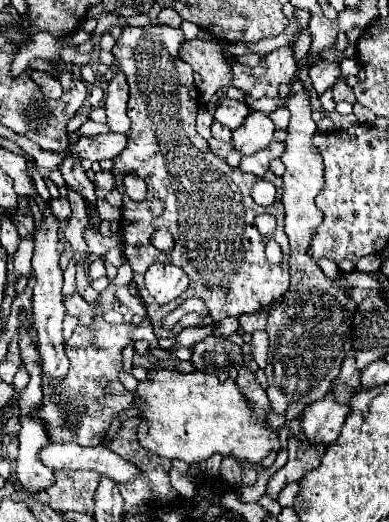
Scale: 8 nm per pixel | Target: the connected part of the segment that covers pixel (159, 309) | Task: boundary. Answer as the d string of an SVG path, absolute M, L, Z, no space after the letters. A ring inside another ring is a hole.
M134 274L134 280L136 280L136 284L138 284L138 292L140 292L140 298L144 300L144 304L146 304L146 310L148 310L148 316L150 316L150 320L152 320L152 324L154 324L154 330L156 330L156 336L160 338L160 336L168 336L168 332L164 332L162 328L160 328L160 320L162 320L162 316L168 312L168 310L174 310L178 307L180 302L184 300L184 295L180 296L176 300L168 303L168 304L156 304L156 300L148 294L148 290L144 288L144 274Z

